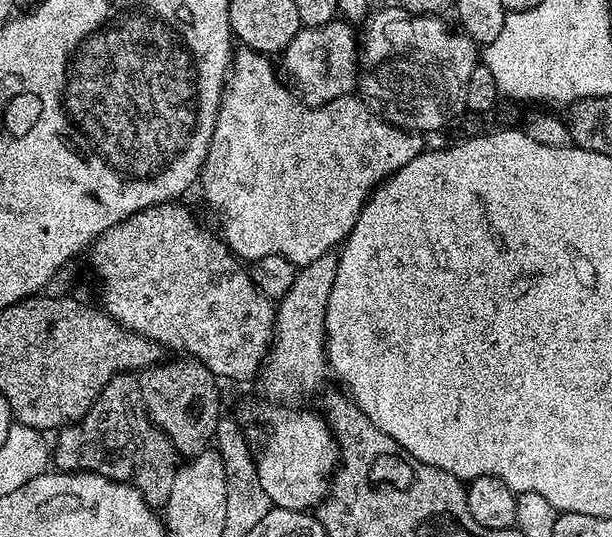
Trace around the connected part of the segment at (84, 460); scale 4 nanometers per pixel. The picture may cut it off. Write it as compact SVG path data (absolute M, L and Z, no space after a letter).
M120 373L105 385L99 394L99 400L85 413L85 417L70 427L58 432L59 440L53 443L53 463L60 471L68 473L90 473L101 475L116 483L129 483L143 495L144 501L151 507L163 509L173 493L174 475L177 468L177 452L169 437L157 424L152 423L141 397L139 380L134 374Z

